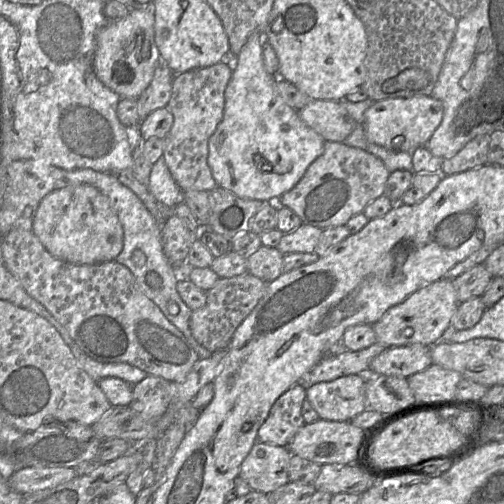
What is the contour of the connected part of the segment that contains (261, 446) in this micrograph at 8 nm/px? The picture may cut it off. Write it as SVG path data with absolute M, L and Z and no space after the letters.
M258 440L242 462L239 476L252 490L269 494L289 482L291 456L286 446Z

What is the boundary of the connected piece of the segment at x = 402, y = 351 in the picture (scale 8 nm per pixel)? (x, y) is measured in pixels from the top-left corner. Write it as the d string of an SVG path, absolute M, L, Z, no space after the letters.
M421 344L386 348L370 363L373 376L399 376L408 378L433 364L431 347Z

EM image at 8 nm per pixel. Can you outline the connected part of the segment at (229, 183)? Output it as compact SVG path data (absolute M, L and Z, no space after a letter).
M253 33L240 54L233 59L232 77L225 90L223 118L208 141L208 165L217 186L252 200L276 202L303 177L308 166L324 152L325 140L300 118L278 92L277 75L265 69L263 33Z

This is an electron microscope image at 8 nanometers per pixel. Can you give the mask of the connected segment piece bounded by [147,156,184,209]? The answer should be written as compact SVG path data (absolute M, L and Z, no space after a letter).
M161 156L151 167L151 172L149 175L149 178L147 180L147 187L149 191L152 193L152 195L156 198L158 202L161 202L163 205L174 209L174 207L184 202L184 195L183 191L180 189L180 187L177 185L175 180L173 179L166 163Z

